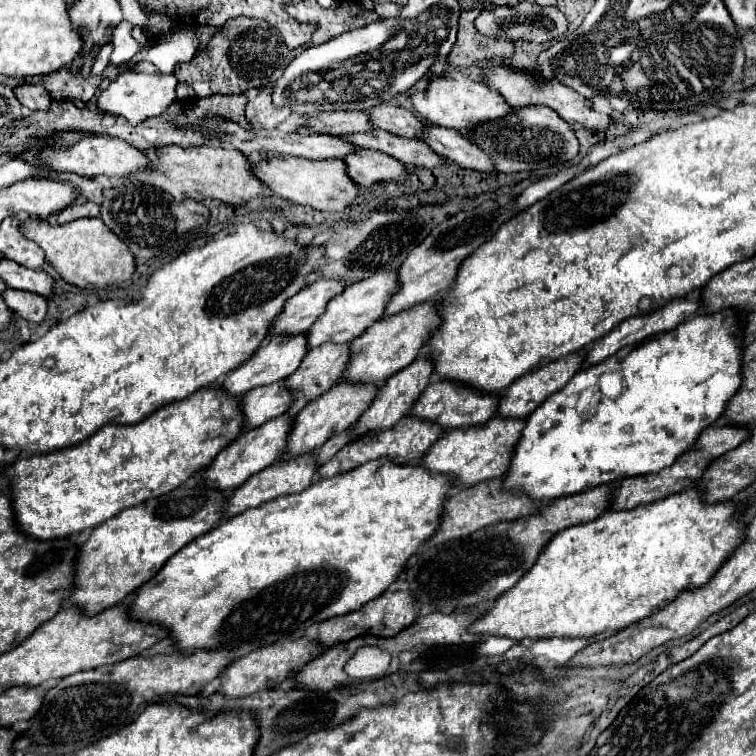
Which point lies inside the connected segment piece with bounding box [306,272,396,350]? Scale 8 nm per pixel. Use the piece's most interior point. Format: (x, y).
(347, 315)

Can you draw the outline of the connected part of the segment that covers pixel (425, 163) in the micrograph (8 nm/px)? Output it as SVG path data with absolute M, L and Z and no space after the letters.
M374 130L374 132L366 132L366 134L346 136L344 140L348 140L350 144L356 144L360 148L390 154L390 156L402 160L408 168L438 168L438 166L442 166L446 162L446 158L438 156L422 140L394 136L392 132Z

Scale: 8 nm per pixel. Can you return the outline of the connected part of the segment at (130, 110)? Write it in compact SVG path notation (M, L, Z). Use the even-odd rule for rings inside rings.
M124 72L120 74L102 94L98 96L98 110L102 114L114 114L124 116L132 126L160 116L172 102L176 102L176 76L172 74L136 74L136 72Z

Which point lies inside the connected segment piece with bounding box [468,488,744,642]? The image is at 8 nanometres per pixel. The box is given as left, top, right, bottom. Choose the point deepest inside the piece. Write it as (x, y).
(598, 577)

